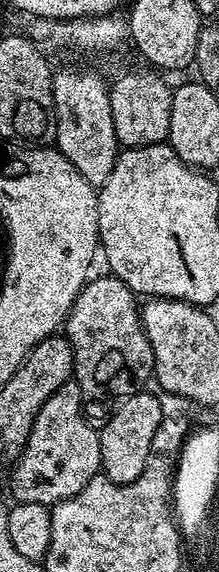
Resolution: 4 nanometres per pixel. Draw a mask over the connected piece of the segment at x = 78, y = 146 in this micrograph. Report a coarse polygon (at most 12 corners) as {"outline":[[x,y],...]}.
{"outline":[[54,73],[53,140],[96,186],[121,145],[108,81]]}

